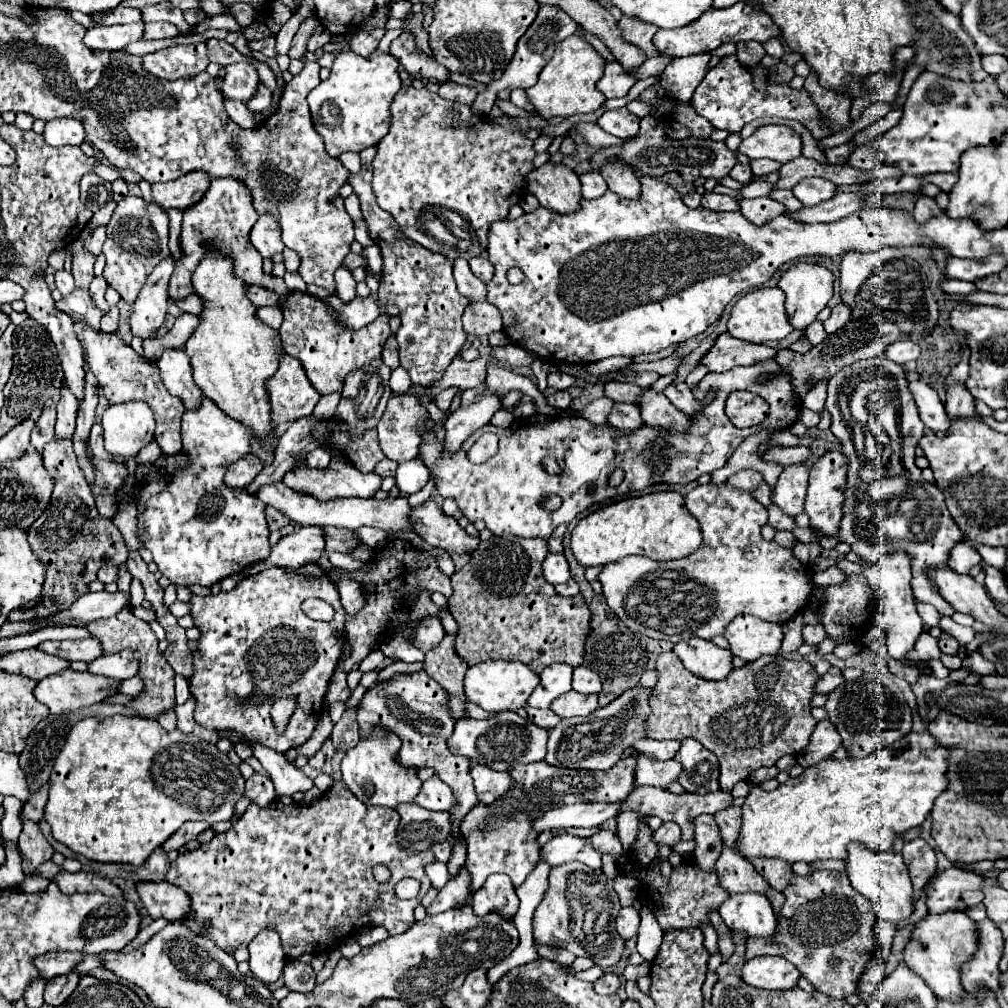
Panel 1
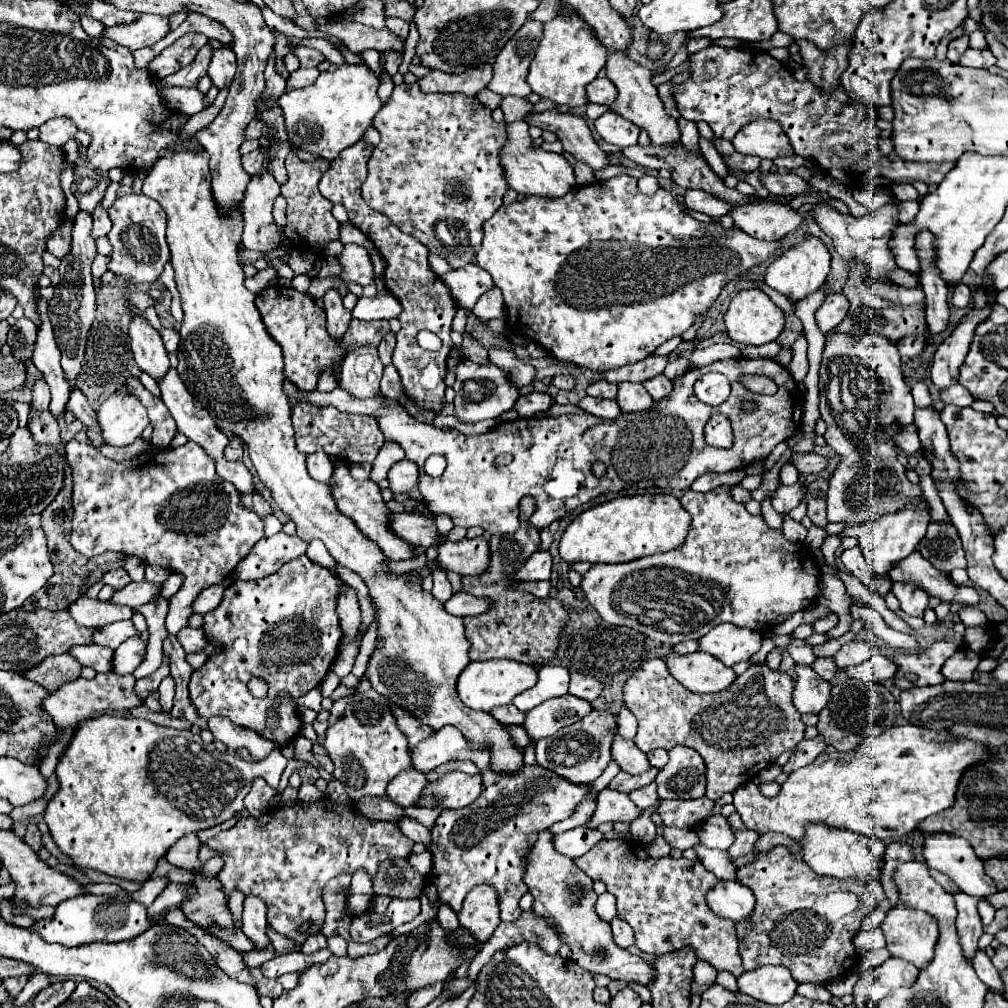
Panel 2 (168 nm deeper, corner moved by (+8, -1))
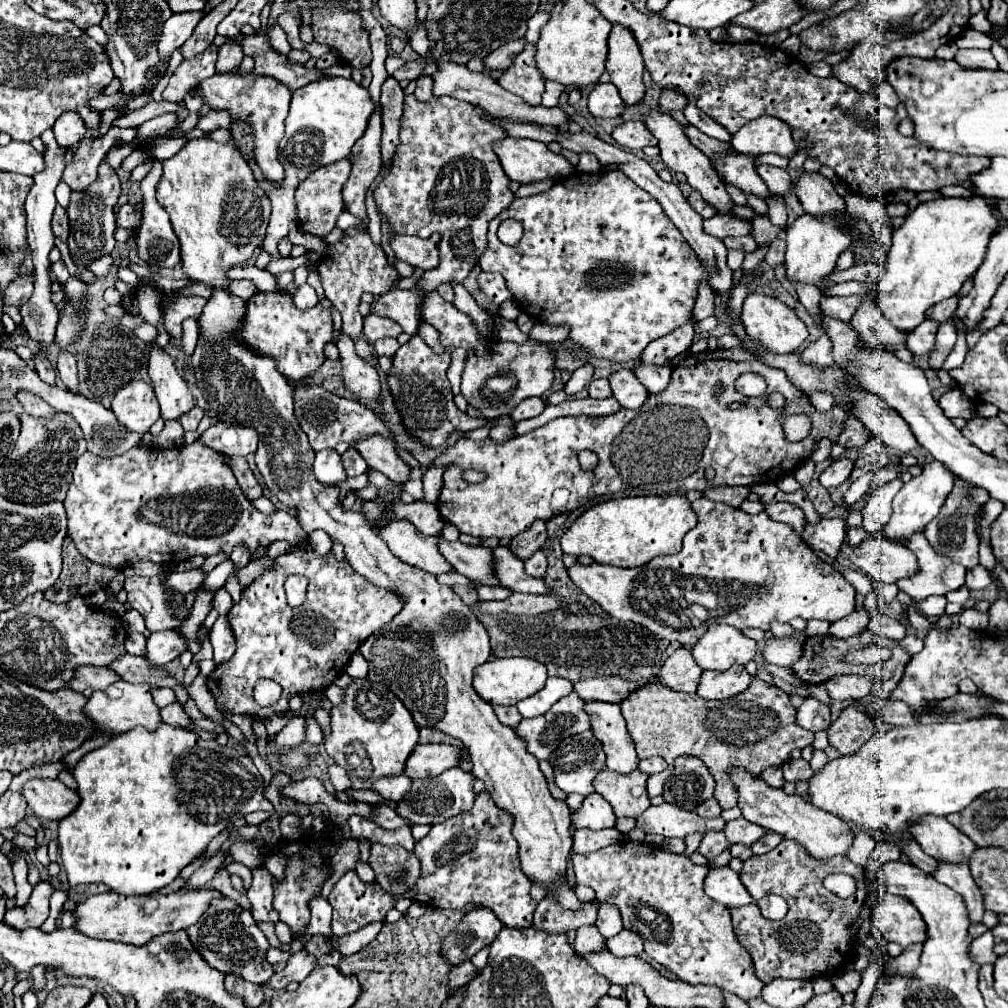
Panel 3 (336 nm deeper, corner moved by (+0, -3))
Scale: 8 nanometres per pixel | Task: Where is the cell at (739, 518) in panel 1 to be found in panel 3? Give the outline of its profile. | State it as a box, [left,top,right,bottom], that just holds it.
[568,498,856,646]

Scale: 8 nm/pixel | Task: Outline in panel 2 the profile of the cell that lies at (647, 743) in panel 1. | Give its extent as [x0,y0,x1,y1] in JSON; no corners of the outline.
[648,748,668,770]

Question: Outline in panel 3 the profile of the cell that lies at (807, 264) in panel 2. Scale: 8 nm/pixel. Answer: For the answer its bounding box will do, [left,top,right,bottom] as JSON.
[786,212,852,284]

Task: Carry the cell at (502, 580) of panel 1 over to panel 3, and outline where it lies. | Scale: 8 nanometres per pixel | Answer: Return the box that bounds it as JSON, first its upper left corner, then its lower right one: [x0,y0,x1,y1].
[510,520,546,560]

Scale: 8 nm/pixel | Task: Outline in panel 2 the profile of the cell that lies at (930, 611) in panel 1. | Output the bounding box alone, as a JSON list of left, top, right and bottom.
[892,582,928,618]

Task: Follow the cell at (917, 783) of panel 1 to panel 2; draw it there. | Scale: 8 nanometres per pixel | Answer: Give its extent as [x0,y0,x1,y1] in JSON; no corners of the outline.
[734,724,988,842]

